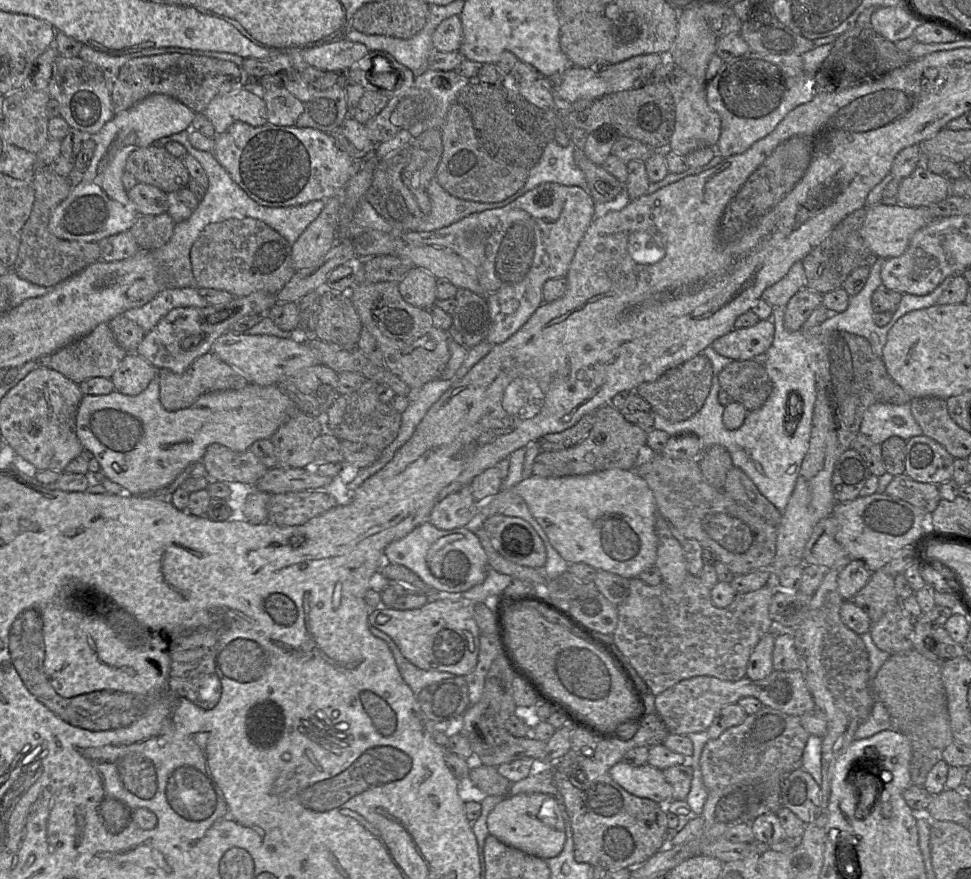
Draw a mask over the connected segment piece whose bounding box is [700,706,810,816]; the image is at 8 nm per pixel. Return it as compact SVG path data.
M768 706L747 715L743 723L725 730L719 738L710 739L700 756L702 779L708 791L734 784L763 783L765 799L757 809L757 816L778 812L780 785L792 764L798 764L809 738L800 717L789 715Z

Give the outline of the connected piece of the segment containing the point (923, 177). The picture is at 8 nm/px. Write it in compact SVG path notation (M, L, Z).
M923 163L902 179L896 195L897 202L908 207L938 203L950 195L951 180L931 172Z

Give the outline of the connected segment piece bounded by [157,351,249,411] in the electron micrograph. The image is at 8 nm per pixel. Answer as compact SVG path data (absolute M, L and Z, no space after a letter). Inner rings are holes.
M213 352L197 358L181 374L175 374L166 368L157 371L160 402L168 411L177 411L190 407L200 396L224 390L238 390L249 384L246 377L237 369L219 359Z

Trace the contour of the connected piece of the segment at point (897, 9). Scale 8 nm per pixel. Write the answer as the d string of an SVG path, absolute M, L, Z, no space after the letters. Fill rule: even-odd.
M900 4L878 7L871 16L872 29L893 43L912 37L919 24Z

